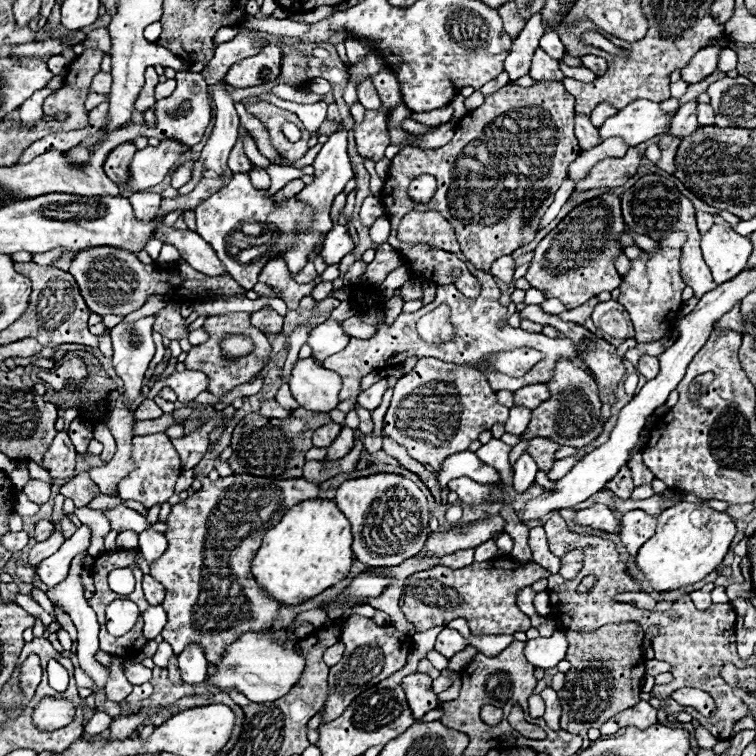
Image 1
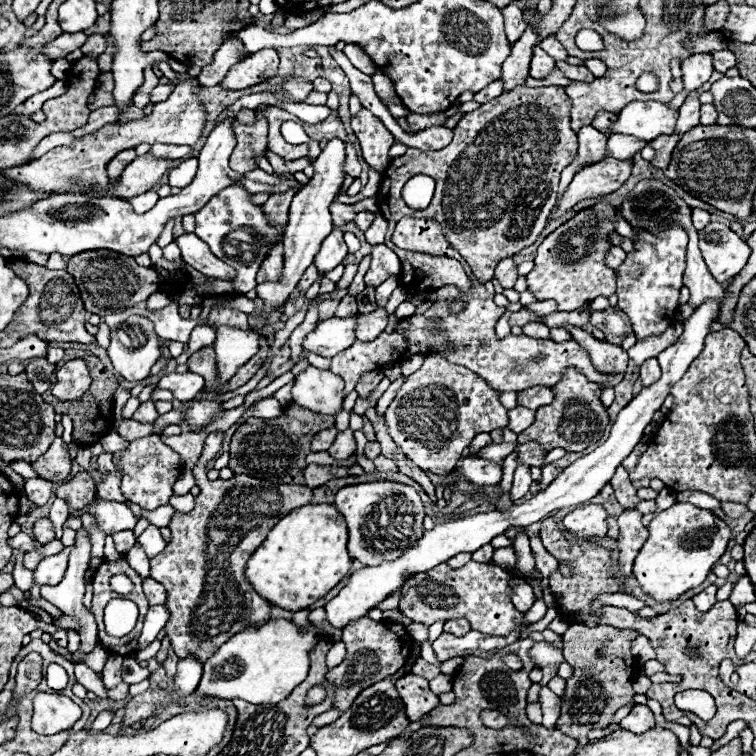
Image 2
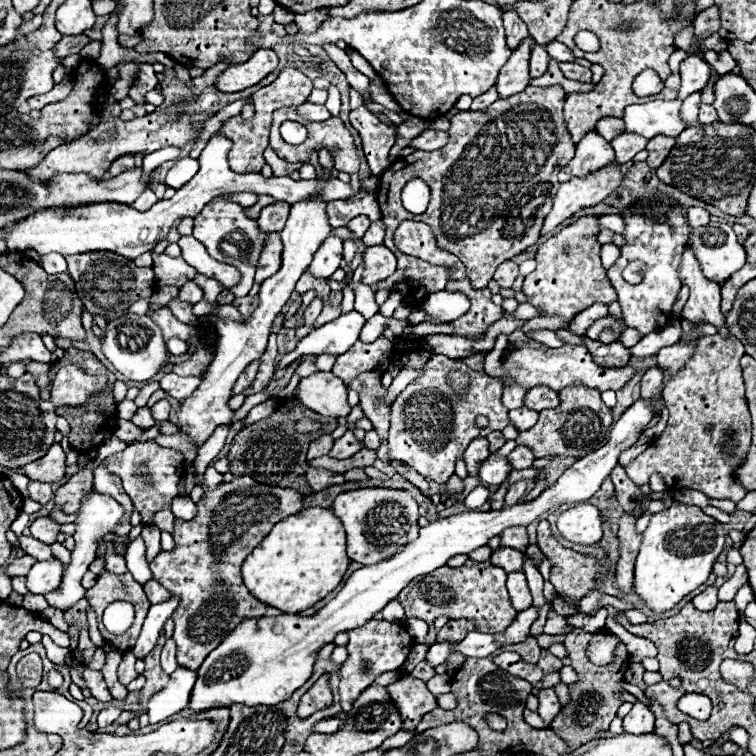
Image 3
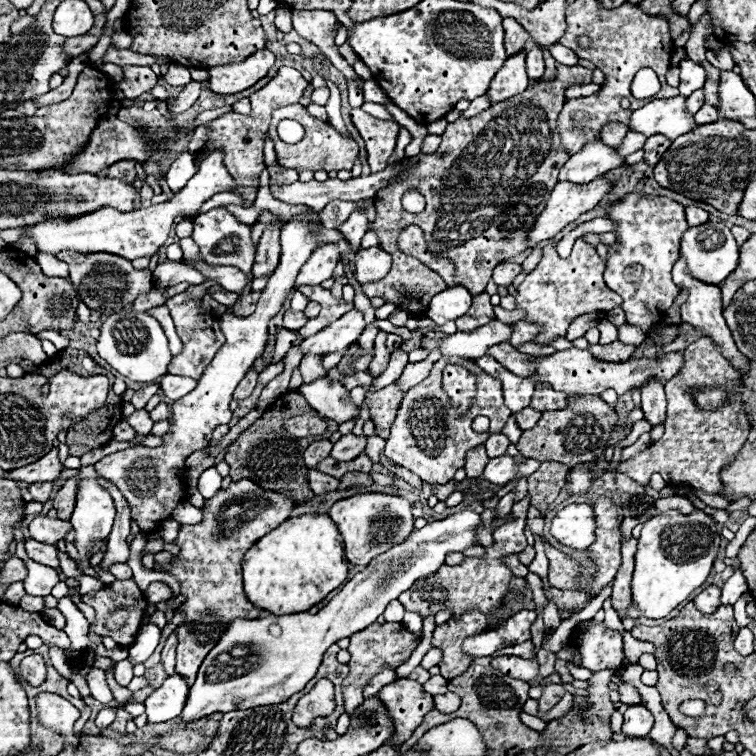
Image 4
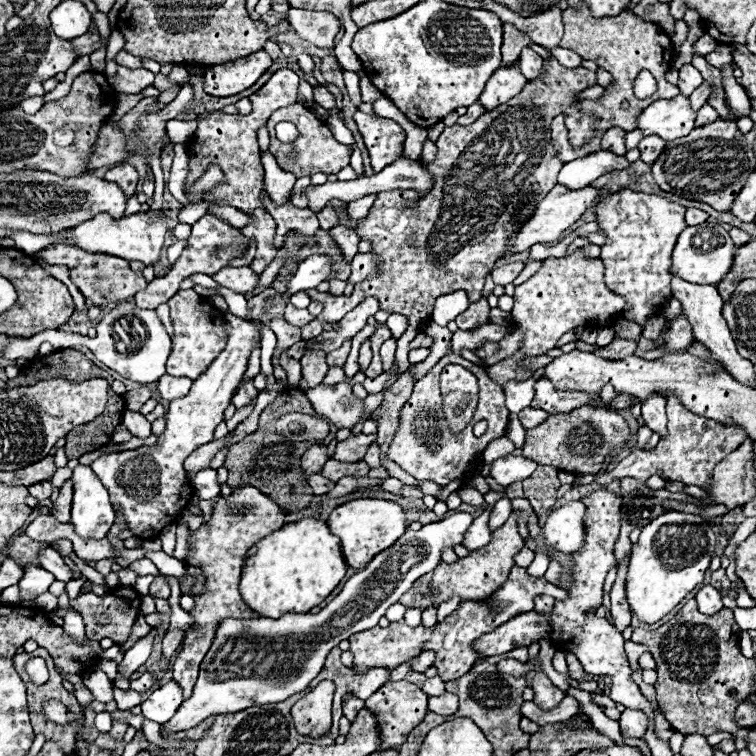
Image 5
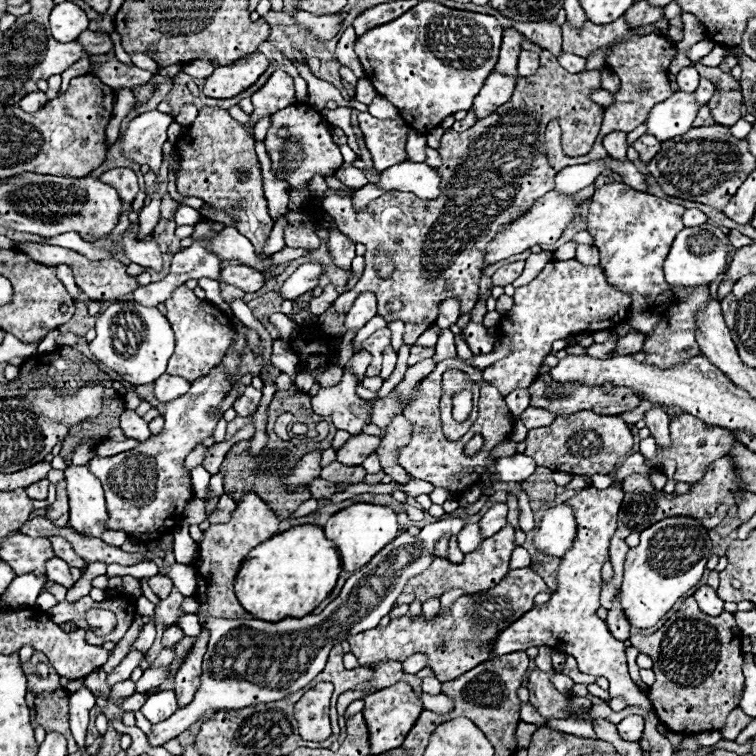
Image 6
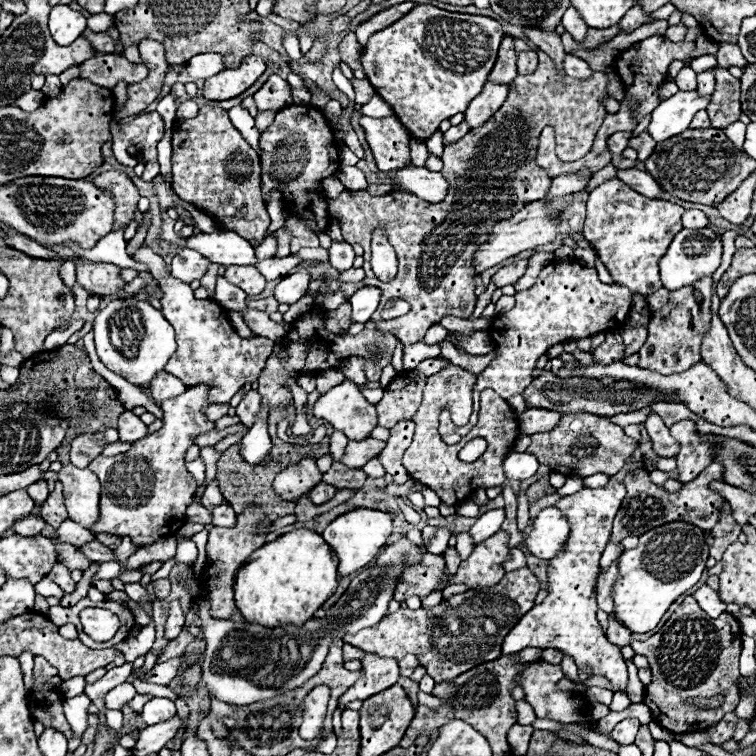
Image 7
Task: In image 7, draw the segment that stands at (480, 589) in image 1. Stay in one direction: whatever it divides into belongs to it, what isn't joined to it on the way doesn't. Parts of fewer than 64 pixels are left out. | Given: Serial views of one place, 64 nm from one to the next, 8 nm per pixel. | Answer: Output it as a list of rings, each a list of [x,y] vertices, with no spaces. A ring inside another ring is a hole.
[[[496,532],[486,542],[476,544],[468,560],[464,560],[458,568],[458,574],[448,580],[448,584],[466,584],[470,588],[476,586],[492,586],[500,582],[504,576],[502,562],[508,556],[508,534]],[[424,554],[420,558],[420,564],[414,564],[404,572],[400,578],[400,584],[396,584],[394,600],[402,602],[410,596],[428,596],[432,590],[438,588],[438,584],[444,578],[444,558],[436,554]]]

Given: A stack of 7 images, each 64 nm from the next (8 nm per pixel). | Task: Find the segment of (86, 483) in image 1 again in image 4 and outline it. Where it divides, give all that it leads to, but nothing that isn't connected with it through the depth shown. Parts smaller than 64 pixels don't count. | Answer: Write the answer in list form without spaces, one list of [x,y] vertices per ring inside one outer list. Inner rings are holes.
[[[78,476],[68,478],[64,482],[64,486],[58,490],[58,494],[54,498],[54,508],[56,508],[60,520],[70,520],[70,514],[76,504],[76,490],[78,490]]]

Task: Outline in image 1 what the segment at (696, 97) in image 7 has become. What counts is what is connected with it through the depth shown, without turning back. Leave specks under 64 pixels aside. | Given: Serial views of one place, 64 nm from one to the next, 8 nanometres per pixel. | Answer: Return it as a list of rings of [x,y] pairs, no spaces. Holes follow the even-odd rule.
[[[634,100],[626,108],[622,108],[616,116],[608,118],[600,128],[602,138],[620,136],[630,146],[638,146],[658,134],[668,132],[668,112],[660,108],[658,102],[650,100]]]

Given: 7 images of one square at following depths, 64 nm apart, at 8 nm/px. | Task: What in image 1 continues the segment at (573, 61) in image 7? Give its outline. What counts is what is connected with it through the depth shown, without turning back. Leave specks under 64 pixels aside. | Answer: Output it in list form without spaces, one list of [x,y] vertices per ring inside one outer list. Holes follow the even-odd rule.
[[[546,32],[544,36],[542,36],[542,40],[540,40],[540,48],[544,50],[544,52],[548,52],[548,56],[552,56],[552,58],[556,58],[556,60],[562,60],[564,58],[564,46],[562,46],[562,42],[560,42],[560,38],[558,38],[558,34],[556,32]]]

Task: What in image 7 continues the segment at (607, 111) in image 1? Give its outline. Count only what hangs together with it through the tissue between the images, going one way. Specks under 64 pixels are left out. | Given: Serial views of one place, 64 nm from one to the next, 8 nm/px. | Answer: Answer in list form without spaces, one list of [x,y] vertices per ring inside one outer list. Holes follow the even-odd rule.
[[[630,130],[628,132],[616,132],[614,136],[608,138],[608,148],[612,152],[612,164],[616,168],[636,168],[636,164],[632,164],[632,162],[628,162],[628,160],[622,158],[622,150],[626,148],[626,144],[628,144],[630,138],[632,138]]]

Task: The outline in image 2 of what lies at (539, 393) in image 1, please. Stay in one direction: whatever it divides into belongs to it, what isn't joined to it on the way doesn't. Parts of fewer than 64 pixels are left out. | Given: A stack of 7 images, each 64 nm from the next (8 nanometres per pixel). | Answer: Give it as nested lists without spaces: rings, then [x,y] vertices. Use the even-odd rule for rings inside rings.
[[[534,386],[528,390],[518,392],[518,404],[524,404],[524,408],[542,408],[544,404],[552,404],[552,390],[546,386]]]

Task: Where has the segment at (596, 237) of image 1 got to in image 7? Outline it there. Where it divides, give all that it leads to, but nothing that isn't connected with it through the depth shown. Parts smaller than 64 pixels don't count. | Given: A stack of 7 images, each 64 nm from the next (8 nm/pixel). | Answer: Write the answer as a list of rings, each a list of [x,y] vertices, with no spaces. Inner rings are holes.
[[[552,262],[548,264],[538,282],[524,292],[516,292],[516,306],[502,316],[492,320],[488,328],[490,336],[496,342],[496,358],[484,368],[484,372],[476,374],[474,384],[473,412],[469,422],[458,428],[450,425],[450,412],[444,410],[439,415],[439,434],[446,444],[460,442],[460,438],[476,424],[480,408],[480,392],[484,388],[492,388],[504,400],[522,394],[524,388],[530,384],[530,370],[534,368],[536,360],[550,350],[550,346],[568,342],[568,340],[582,340],[584,336],[596,336],[600,332],[608,332],[616,328],[618,320],[616,314],[620,310],[620,324],[624,324],[632,306],[632,292],[628,288],[614,284],[608,286],[598,280],[594,268],[580,266],[576,262]]]

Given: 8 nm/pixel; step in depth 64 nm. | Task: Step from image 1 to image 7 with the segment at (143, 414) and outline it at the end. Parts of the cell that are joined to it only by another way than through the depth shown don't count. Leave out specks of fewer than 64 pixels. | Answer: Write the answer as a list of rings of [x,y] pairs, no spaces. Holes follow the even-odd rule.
[[[126,410],[120,418],[118,418],[118,434],[120,434],[120,440],[122,442],[136,442],[136,440],[142,440],[144,436],[148,436],[148,430],[146,430],[146,424],[134,416],[130,410]]]

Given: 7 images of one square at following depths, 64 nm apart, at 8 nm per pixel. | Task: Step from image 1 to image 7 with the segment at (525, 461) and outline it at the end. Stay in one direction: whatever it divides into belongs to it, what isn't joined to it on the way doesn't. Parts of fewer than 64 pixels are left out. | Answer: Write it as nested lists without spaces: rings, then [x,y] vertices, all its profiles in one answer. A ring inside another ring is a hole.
[[[488,510],[486,514],[482,514],[476,524],[470,528],[470,536],[472,536],[472,544],[478,544],[480,540],[486,540],[488,536],[496,534],[500,530],[504,522],[504,510]]]

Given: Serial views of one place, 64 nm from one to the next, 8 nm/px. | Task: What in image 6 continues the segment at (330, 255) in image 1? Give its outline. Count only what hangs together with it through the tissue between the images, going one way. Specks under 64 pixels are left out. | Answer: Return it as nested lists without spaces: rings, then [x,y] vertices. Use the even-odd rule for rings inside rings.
[[[302,264],[280,288],[280,296],[284,300],[296,300],[298,296],[306,294],[308,290],[312,290],[318,284],[318,278],[322,274],[320,264]]]

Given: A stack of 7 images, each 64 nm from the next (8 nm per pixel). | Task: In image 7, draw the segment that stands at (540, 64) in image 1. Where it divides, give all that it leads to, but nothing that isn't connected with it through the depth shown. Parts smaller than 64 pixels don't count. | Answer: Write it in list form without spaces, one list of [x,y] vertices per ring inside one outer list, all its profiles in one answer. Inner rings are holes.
[[[526,50],[526,52],[518,52],[516,56],[516,66],[518,66],[518,74],[532,74],[538,66],[538,56],[534,50]]]

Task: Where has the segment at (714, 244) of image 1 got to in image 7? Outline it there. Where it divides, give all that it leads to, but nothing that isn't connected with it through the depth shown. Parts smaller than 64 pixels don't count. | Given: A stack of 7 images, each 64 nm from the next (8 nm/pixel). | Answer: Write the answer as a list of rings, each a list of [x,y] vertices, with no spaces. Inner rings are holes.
[[[684,228],[682,232],[678,232],[674,236],[672,244],[668,246],[668,252],[658,262],[662,286],[668,290],[676,290],[676,288],[694,284],[702,276],[712,276],[716,272],[716,268],[720,266],[720,258],[722,258],[722,242],[714,228],[702,228],[702,230]]]

